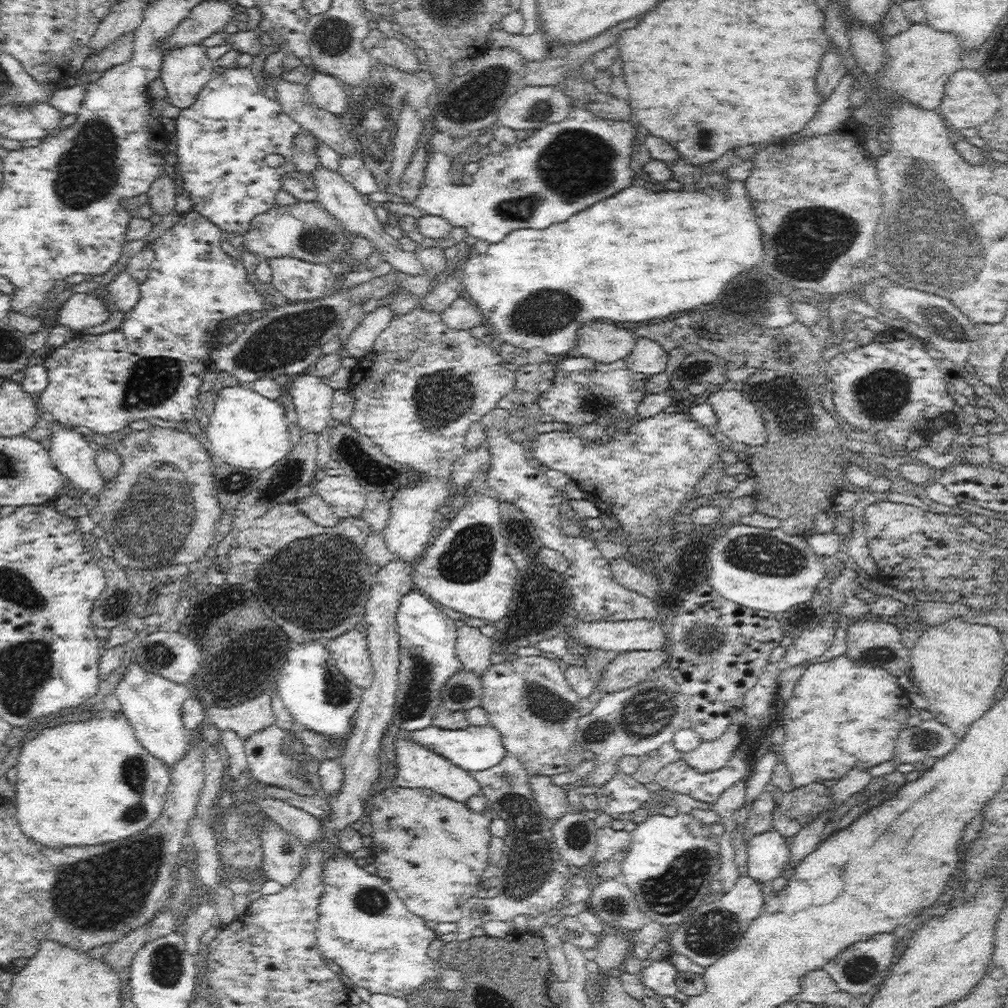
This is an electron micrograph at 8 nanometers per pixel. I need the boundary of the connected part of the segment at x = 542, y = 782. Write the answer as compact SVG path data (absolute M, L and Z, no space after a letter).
M532 774L529 776L530 788L538 807L550 822L556 822L569 813L569 801L561 786L552 783L550 776Z

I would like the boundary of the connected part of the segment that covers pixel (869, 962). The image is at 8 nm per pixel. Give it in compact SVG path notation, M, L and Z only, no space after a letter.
M878 933L868 940L852 944L840 954L823 966L824 971L836 981L840 990L853 995L864 994L870 989L878 988L884 978L890 972L890 968L896 957L894 956L894 944L898 939L892 933Z

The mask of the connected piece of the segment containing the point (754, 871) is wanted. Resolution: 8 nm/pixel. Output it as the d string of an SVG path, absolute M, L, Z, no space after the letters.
M772 828L747 841L748 876L760 884L770 884L789 862L785 837Z

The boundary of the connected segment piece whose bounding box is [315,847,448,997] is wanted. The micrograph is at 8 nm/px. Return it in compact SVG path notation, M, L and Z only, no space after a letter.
M336 847L335 853L327 858L327 862L323 866L323 891L317 908L318 922L316 922L315 930L315 933L317 934L317 949L322 952L323 958L330 959L334 964L340 966L343 970L343 974L348 976L352 984L356 987L367 988L374 994L405 997L408 993L411 993L418 988L418 986L432 983L430 980L438 980L438 982L442 982L440 978L442 978L444 972L448 972L448 970L442 970L442 966L436 964L436 962L428 956L428 946L430 946L432 940L436 939L436 933L426 925L426 921L422 917L410 912L410 909L406 908L402 899L398 897L398 893L396 893L384 879L381 879L377 874L369 874L364 867L358 865L348 854L349 852L343 851L341 847Z

